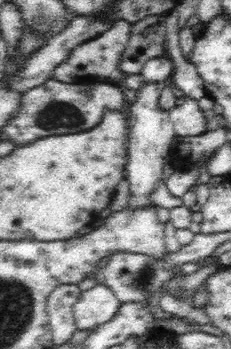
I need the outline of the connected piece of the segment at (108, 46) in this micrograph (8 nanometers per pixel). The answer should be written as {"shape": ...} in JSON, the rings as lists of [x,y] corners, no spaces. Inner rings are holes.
{"shape":[[[118,19],[108,31],[74,47],[69,58],[53,69],[53,78],[62,83],[74,83],[84,77],[97,77],[101,82],[121,85],[126,73],[120,70],[120,59],[126,49],[126,43],[130,41],[130,31],[131,24]]]}

